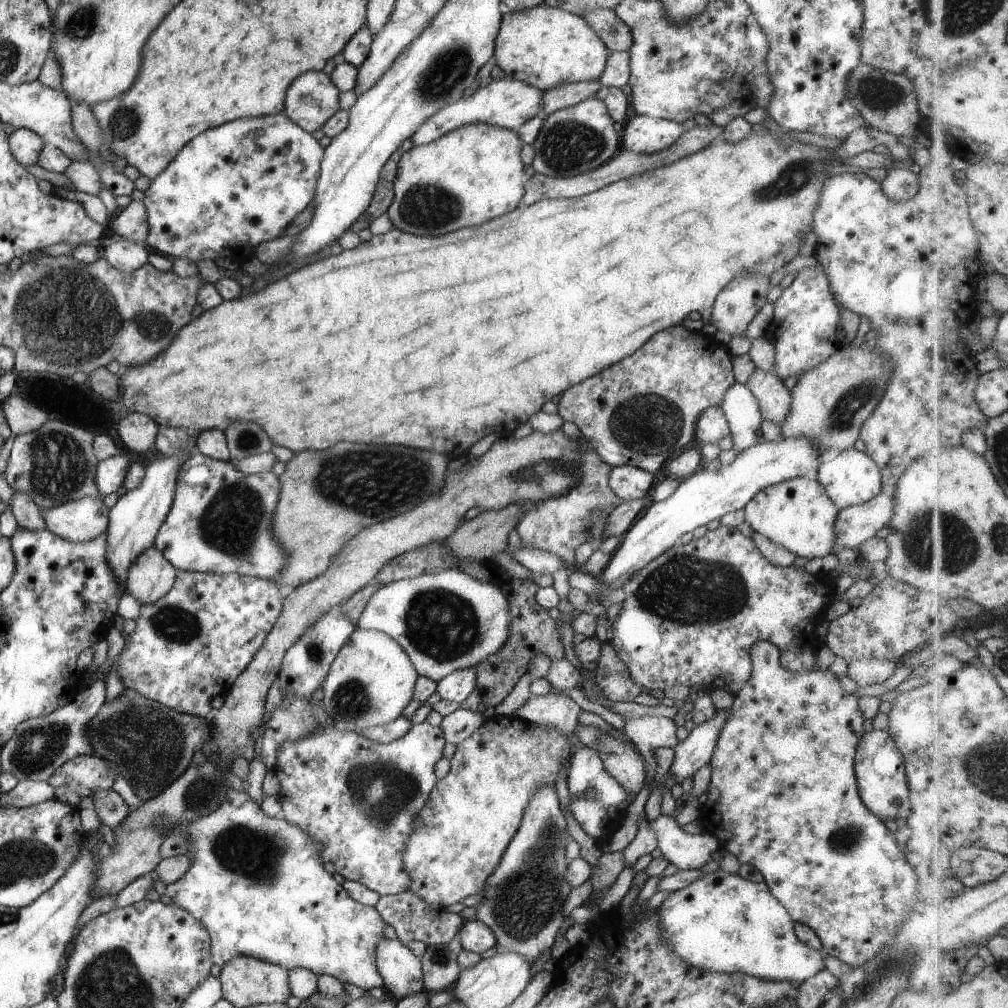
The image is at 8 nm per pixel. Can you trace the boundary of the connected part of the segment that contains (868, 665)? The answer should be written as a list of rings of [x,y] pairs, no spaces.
[[[859,659],[847,664],[846,675],[856,682],[856,686],[867,686],[883,682],[893,674],[898,662],[885,659]]]

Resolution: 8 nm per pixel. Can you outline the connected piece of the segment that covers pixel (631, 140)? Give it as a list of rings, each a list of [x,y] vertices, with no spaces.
[[[633,115],[623,128],[621,144],[634,153],[651,154],[673,144],[681,136],[681,125],[669,119]]]

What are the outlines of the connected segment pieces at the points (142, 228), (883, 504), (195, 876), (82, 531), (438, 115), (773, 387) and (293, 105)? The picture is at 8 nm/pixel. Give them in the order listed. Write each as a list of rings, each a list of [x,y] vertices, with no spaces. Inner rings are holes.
[[[131,200],[123,209],[118,209],[113,220],[109,223],[109,228],[119,234],[125,241],[131,241],[142,245],[148,233],[146,221],[147,211],[142,200]]]
[[[894,491],[892,494],[880,492],[867,502],[838,509],[834,522],[836,539],[832,546],[833,554],[843,548],[855,550],[886,525],[893,511]]]
[[[231,788],[227,789],[226,798],[217,810],[212,810],[209,814],[203,815],[194,821],[188,823],[169,823],[163,816],[154,816],[153,820],[152,825],[155,825],[156,829],[160,830],[159,834],[163,835],[164,838],[173,831],[181,831],[188,834],[192,840],[192,847],[185,854],[190,860],[186,871],[177,880],[160,888],[160,890],[169,896],[173,905],[186,910],[203,925],[203,928],[206,928],[210,938],[209,952],[213,964],[223,966],[229,959],[237,955],[245,955],[280,966],[285,970],[304,968],[316,975],[329,975],[339,980],[339,982],[353,984],[353,986],[358,986],[364,991],[368,991],[373,987],[383,987],[383,979],[376,969],[374,952],[378,942],[384,938],[383,931],[386,923],[381,916],[378,916],[375,907],[362,905],[353,901],[341,885],[337,884],[333,877],[325,872],[323,863],[318,857],[320,844],[314,840],[310,840],[310,836],[307,836],[298,826],[289,824],[285,819],[267,817],[267,815],[261,812],[259,804],[249,795],[245,792],[237,792]]]
[[[84,496],[40,511],[46,529],[72,543],[90,541],[108,525],[108,508],[101,496]]]
[[[507,76],[496,81],[492,80],[487,83],[487,86],[475,89],[469,98],[461,98],[457,102],[440,108],[419,125],[410,139],[413,145],[424,145],[458,126],[478,122],[516,131],[526,120],[542,110],[543,93],[544,91],[534,86],[526,85],[524,82]]]
[[[756,368],[747,379],[746,385],[757,399],[760,417],[780,425],[786,418],[790,407],[790,390],[775,374]]]
[[[305,71],[286,88],[282,112],[305,132],[313,132],[335,114],[339,91],[322,71]]]

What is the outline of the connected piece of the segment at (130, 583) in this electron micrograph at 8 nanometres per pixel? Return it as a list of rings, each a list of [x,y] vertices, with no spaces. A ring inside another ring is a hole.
[[[154,546],[149,547],[130,564],[124,588],[140,606],[150,605],[171,588],[176,571]]]

